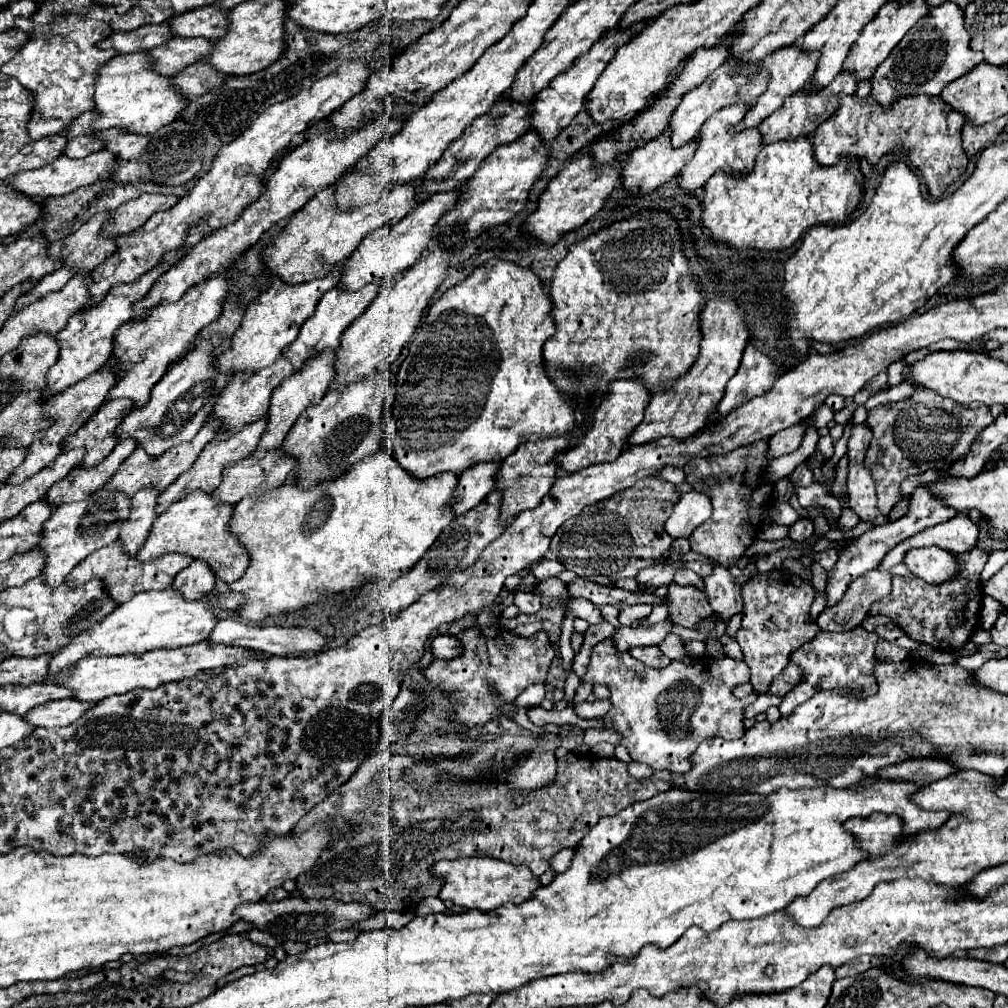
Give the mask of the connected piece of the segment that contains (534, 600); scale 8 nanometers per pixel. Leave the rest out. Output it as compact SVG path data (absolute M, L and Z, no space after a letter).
M517 591L513 605L521 611L521 613L537 613L541 609L539 603L539 595L535 595L533 591Z

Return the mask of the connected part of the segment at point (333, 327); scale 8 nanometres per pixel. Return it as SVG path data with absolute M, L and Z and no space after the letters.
M383 279L381 281L373 281L373 283L369 283L369 285L365 285L365 287L357 289L357 291L349 291L349 289L341 289L341 287L335 287L335 289L327 291L321 297L321 301L319 301L313 317L309 317L303 323L297 339L285 349L285 357L289 357L289 361L293 363L293 367L295 369L301 369L307 359L315 357L323 349L337 349L343 331L371 305L371 301L381 291L381 285L383 285Z

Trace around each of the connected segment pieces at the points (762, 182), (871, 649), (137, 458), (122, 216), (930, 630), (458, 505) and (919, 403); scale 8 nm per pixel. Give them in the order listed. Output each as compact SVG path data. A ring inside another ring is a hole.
M807 137L789 141L789 147L793 149L777 149L775 143L765 145L765 149L757 155L753 173L749 173L749 177L741 177L741 181L733 181L733 177L721 177L721 173L707 181L703 195L703 223L707 229L711 229L713 239L735 247L785 249L791 247L809 227L819 223L837 223L837 205L839 217L847 219L853 213L861 199L859 159L841 157L841 161L835 165L825 167L813 157L813 145Z
M861 625L851 631L839 633L819 631L815 639L801 649L791 653L791 661L803 669L801 685L793 687L781 701L779 711L781 715L791 715L797 705L805 703L819 691L835 691L835 689L847 689L847 691L861 691L861 693L875 693L875 677L873 669L877 667L879 659L875 657L875 645L877 645L877 633L865 631Z
M211 417L211 419L199 429L199 433L195 435L193 441L189 441L189 443L181 443L181 445L169 449L169 453L163 453L161 457L149 457L149 455L145 453L145 449L137 447L137 449L135 449L135 451L121 463L121 467L117 469L117 473L113 475L113 479L111 479L105 487L107 487L107 489L119 489L119 491L125 491L125 493L131 495L131 497L133 497L141 487L145 487L145 485L155 485L157 489L163 491L167 485L171 485L171 483L179 477L179 473L187 471L187 469L195 463L195 459L199 457L199 453L203 451L203 447L217 435L219 429L221 429L221 423L215 421L215 417Z
M143 193L137 199L131 199L115 209L115 213L111 215L111 221L107 221L107 225L105 225L105 235L113 237L113 235L133 233L133 231L141 229L141 225L145 225L145 221L153 213L171 209L177 201L179 199L175 195Z
M971 549L971 553L961 555L961 573L953 581L947 581L943 585L929 585L921 579L909 579L909 577L893 577L893 591L889 597L877 601L869 613L871 615L887 615L891 617L909 637L919 639L933 649L961 649L973 629L979 623L979 607L983 599L983 589L979 583L979 573L987 561L987 553L981 549Z
M497 461L497 465L477 465L461 473L457 491L453 495L453 511L457 515L473 509L489 493L489 489L495 487L495 475L499 467L501 461Z
M915 385L915 395L899 403L879 405L869 411L869 427L873 441L865 455L865 467L873 475L877 487L877 509L889 515L893 505L901 499L899 483L915 473L927 469L947 469L957 459L963 459L977 433L993 423L987 405L957 405L921 385Z

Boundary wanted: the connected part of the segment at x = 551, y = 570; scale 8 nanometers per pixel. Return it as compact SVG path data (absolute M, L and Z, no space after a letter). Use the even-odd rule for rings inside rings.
M541 559L541 561L537 561L535 565L529 567L529 573L535 575L537 581L555 577L559 571L563 571L563 565L559 561L553 561L553 559Z

